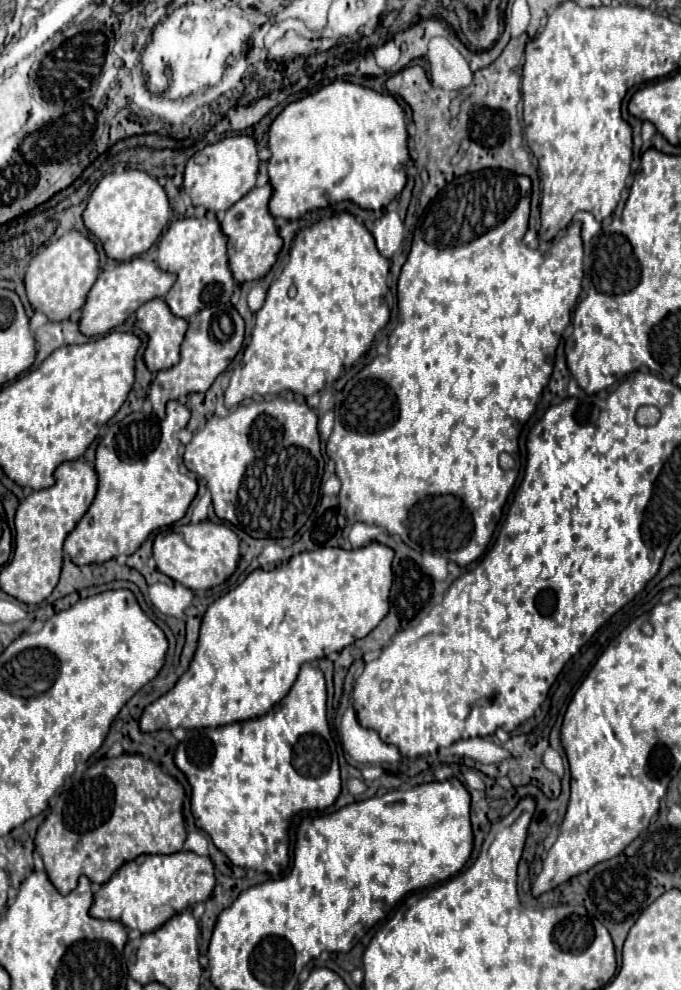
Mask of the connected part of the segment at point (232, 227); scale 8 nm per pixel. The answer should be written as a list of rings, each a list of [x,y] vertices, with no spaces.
[[[270,184],[262,188],[252,188],[242,200],[238,200],[230,210],[226,210],[226,216],[220,222],[220,228],[224,236],[228,238],[228,264],[238,284],[246,280],[262,278],[276,262],[276,256],[282,248],[282,238],[278,236],[274,218],[268,212],[270,196],[272,196]]]

